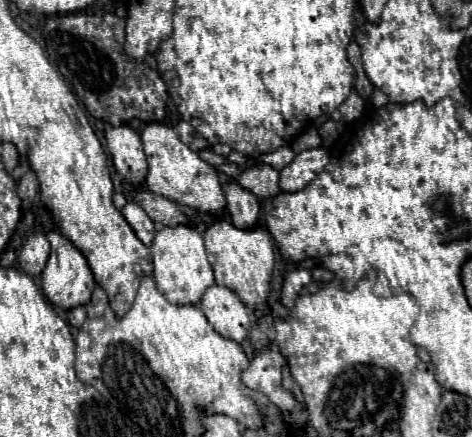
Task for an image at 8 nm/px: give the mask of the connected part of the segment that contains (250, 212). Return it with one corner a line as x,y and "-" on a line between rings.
228,182
224,188
226,200
228,200
228,212
232,218
232,224
238,224
238,228
252,228
258,222
260,214
260,204
258,198
242,188
238,182

